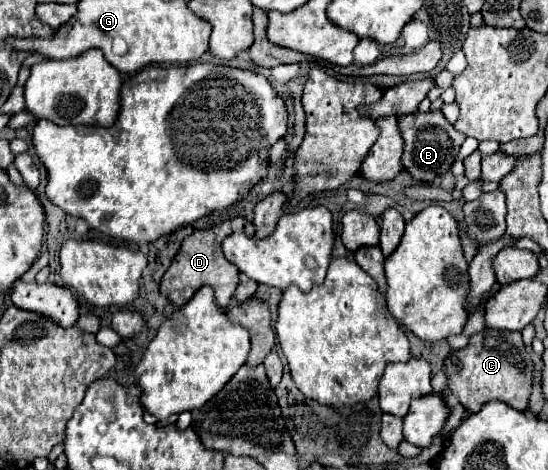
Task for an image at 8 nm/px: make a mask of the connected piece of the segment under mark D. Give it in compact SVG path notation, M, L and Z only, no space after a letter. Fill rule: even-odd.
M235 217L235 219L227 219L221 221L209 229L201 229L191 233L189 237L183 239L179 253L175 255L171 267L165 271L163 281L161 281L161 293L169 297L171 303L175 303L177 307L183 307L201 285L211 285L215 289L215 297L219 307L229 307L231 305L231 297L239 285L239 269L235 265L229 265L229 261L225 259L223 251L221 251L221 241L237 231L245 231L247 235L255 235L255 227L251 221L243 219L243 217Z

